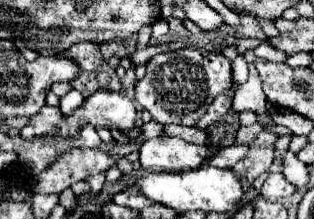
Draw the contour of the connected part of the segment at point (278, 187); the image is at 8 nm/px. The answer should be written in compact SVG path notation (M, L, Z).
M269 173L261 187L261 195L267 199L283 199L291 197L295 193L295 187L283 177L283 173Z

